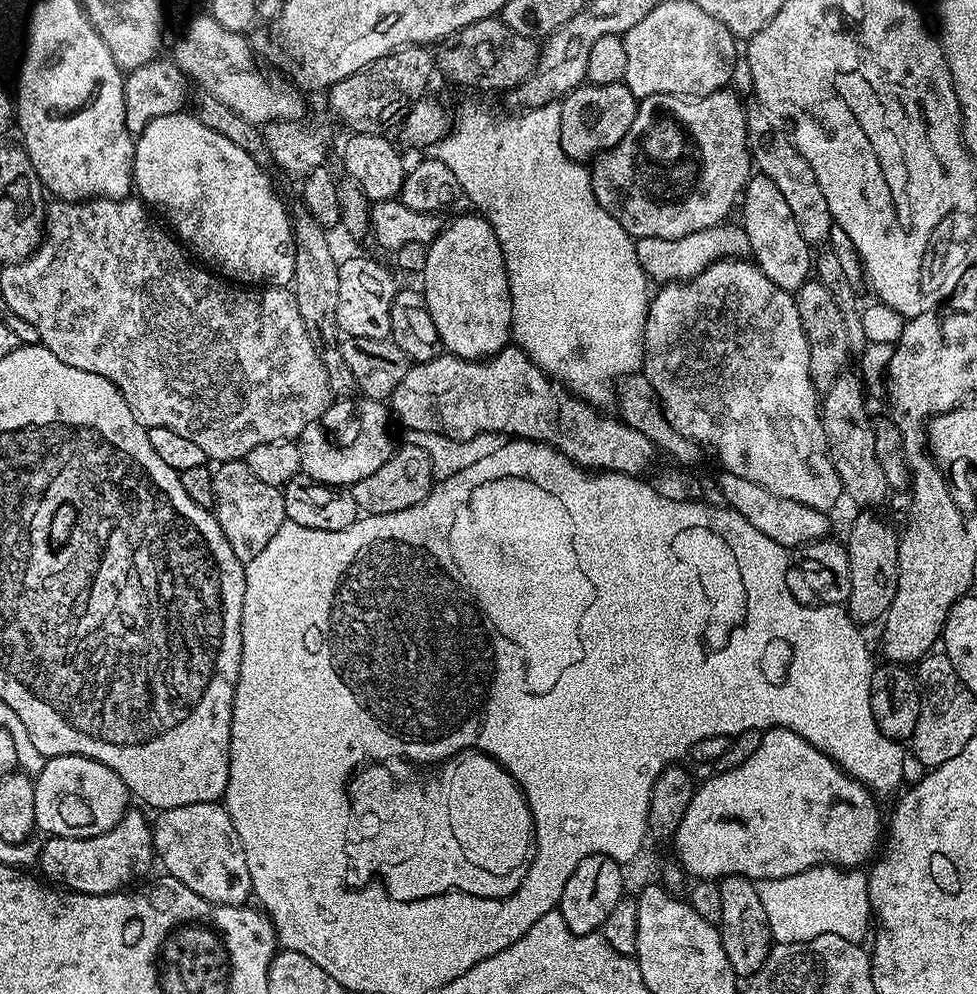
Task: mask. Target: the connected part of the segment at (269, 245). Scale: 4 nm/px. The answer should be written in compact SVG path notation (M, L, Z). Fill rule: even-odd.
M181 110L154 118L135 137L132 179L135 191L140 191L139 199L157 213L160 211L169 220L171 231L190 249L191 255L219 275L244 286L289 287L294 278L294 238L289 213L284 213L279 194L272 189L267 174L245 145L230 142L230 138L222 138L222 134L214 134L210 126L202 126L195 115L188 113L187 116L186 113Z

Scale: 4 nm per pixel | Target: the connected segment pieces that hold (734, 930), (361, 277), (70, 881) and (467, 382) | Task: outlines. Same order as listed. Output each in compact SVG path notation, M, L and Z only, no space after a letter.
M744 876L723 877L719 886L722 890L722 918L718 927L722 938L722 950L726 950L726 958L730 958L730 966L737 978L751 978L758 970L762 970L762 962L766 962L774 943L770 922L766 922L766 909L762 907L762 898L758 894L756 884Z
M368 256L341 259L338 270L338 326L344 336L386 340L391 337L390 308L398 291L398 284L376 260Z
M129 810L114 826L114 830L106 830L106 834L98 834L90 838L66 838L65 836L48 836L41 846L38 868L44 871L43 879L70 892L82 894L110 894L129 887L131 880L136 880L148 867L154 864L152 846L152 824L140 812Z
M509 346L487 360L463 360L451 354L441 354L432 361L413 363L406 378L398 382L390 397L390 412L404 423L410 431L432 431L448 436L452 440L468 440L476 435L497 432L507 438L537 440L573 460L582 468L601 472L621 472L639 477L652 464L654 446L646 434L638 434L629 424L607 411L594 408L573 396L544 371L521 348Z

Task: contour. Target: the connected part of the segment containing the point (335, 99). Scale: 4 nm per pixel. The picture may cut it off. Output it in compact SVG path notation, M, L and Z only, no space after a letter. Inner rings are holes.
M409 46L398 48L386 58L378 58L378 62L370 62L370 66L362 66L358 74L350 74L350 78L342 78L333 88L327 89L328 104L336 111L336 116L352 128L353 133L385 131L384 127L392 119L403 117L406 109L413 102L421 99L434 76L434 56L427 47Z

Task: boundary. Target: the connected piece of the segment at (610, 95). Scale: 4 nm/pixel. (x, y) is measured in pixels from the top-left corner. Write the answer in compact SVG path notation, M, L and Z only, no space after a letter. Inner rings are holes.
M583 83L573 88L559 101L560 105L560 145L571 160L588 162L599 152L613 148L630 130L634 122L638 97L628 89L628 85Z

